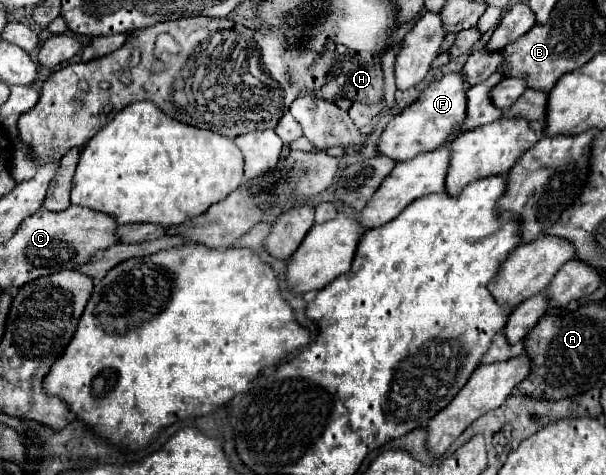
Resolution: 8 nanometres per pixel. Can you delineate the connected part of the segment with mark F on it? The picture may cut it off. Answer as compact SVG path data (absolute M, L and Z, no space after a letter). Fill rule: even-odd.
M451 72L435 80L425 88L421 98L407 110L397 114L381 134L377 142L379 154L385 154L397 162L411 160L421 152L429 152L441 146L449 146L451 138L459 134L461 124L467 118L467 80L463 72Z

